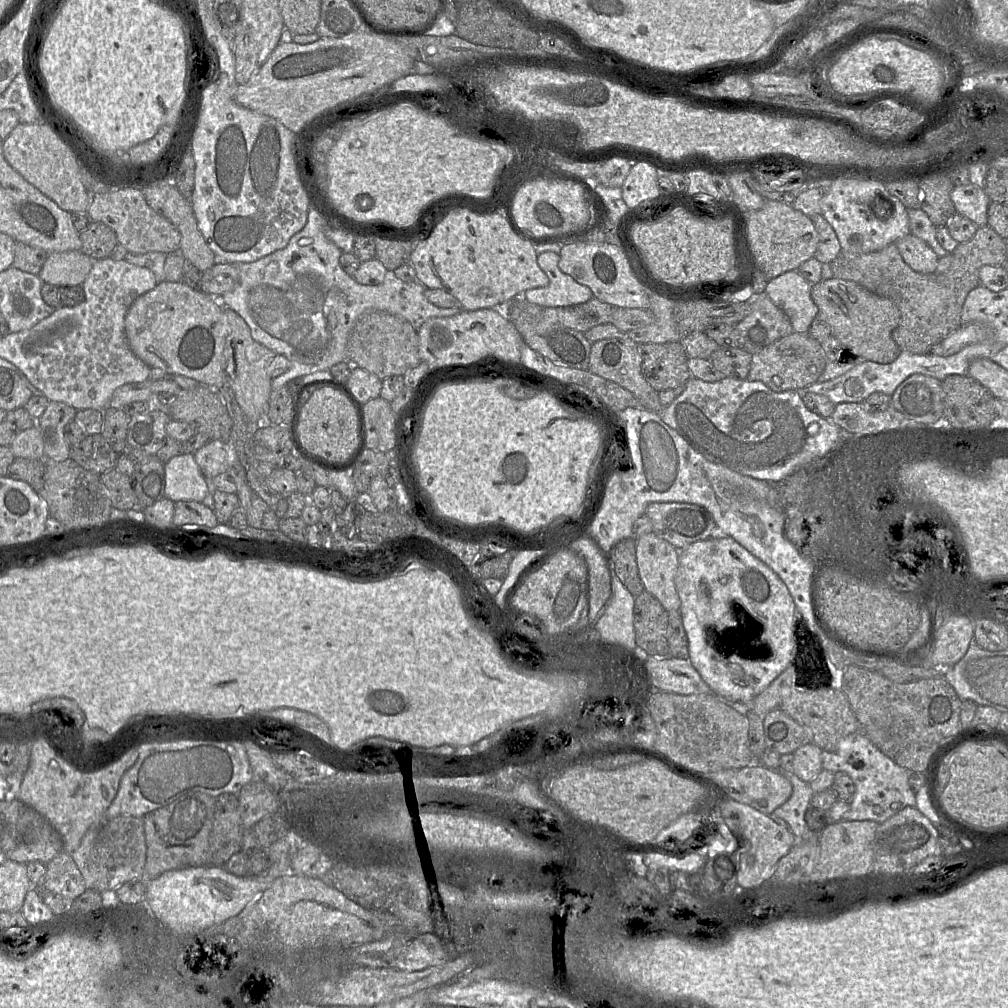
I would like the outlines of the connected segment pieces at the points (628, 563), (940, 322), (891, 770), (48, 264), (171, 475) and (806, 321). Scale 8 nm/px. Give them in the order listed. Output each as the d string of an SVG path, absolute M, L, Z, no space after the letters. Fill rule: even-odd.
M625 538L617 542L609 552L618 578L637 597L644 590L636 559L636 538Z
M988 225L978 227L972 239L959 243L949 254L953 255L953 264L943 274L914 271L903 260L895 243L865 254L841 248L830 263L830 268L834 278L856 282L867 290L892 300L900 311L900 322L892 332L892 338L902 351L924 354L962 326L962 308L968 293L980 285L980 268L985 265L1003 266L1007 260L1005 239Z
M861 730L840 739L835 751L822 751L822 767L833 773L846 773L855 784L855 793L849 802L849 811L844 814L844 821L871 820L881 824L903 808L916 806L916 794L909 785L914 771L895 763Z
M81 251L53 252L48 254L38 277L43 283L57 287L82 285L93 263Z
M182 453L164 463L165 498L172 502L202 502L213 489L202 474L194 455Z
M791 270L769 280L765 289L770 300L787 315L793 331L798 333L807 333L818 314L811 288L797 270Z

